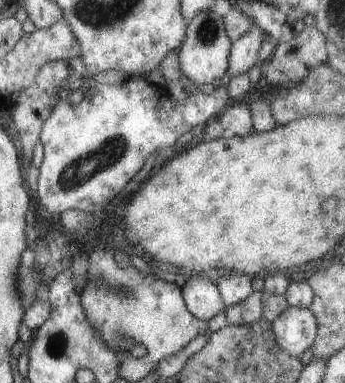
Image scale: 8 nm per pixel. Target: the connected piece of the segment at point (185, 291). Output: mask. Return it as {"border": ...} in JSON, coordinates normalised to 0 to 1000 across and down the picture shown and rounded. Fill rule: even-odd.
{"border":[[[554,718],[522,757],[542,812],[571,833],[600,838],[646,809],[629,752],[600,723]]]}

